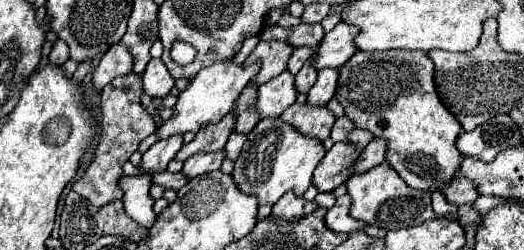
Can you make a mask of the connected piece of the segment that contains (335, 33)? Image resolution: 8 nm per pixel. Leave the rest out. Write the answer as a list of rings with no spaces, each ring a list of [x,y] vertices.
[[[340,22],[332,32],[328,32],[320,46],[314,52],[314,68],[322,70],[322,68],[340,68],[344,66],[350,56],[358,50],[356,44],[352,44],[356,36],[356,28],[352,28],[352,24],[344,24]]]

